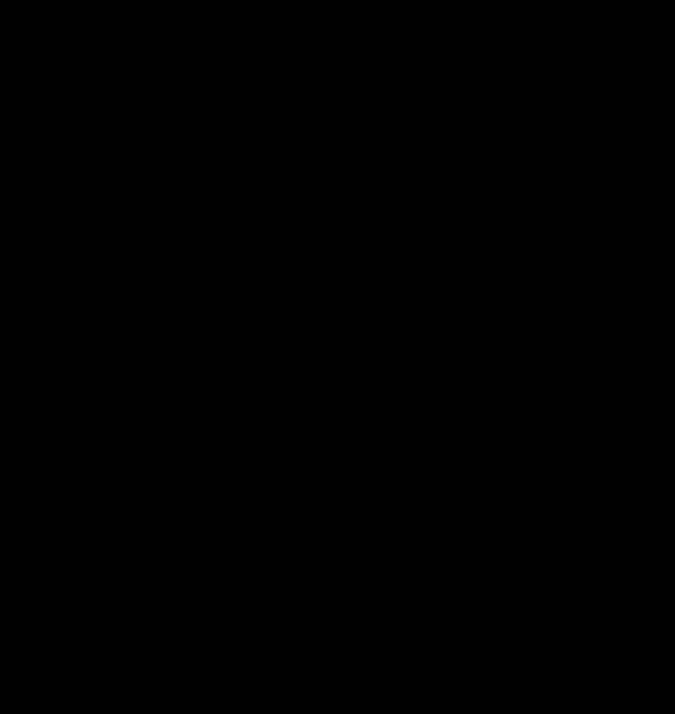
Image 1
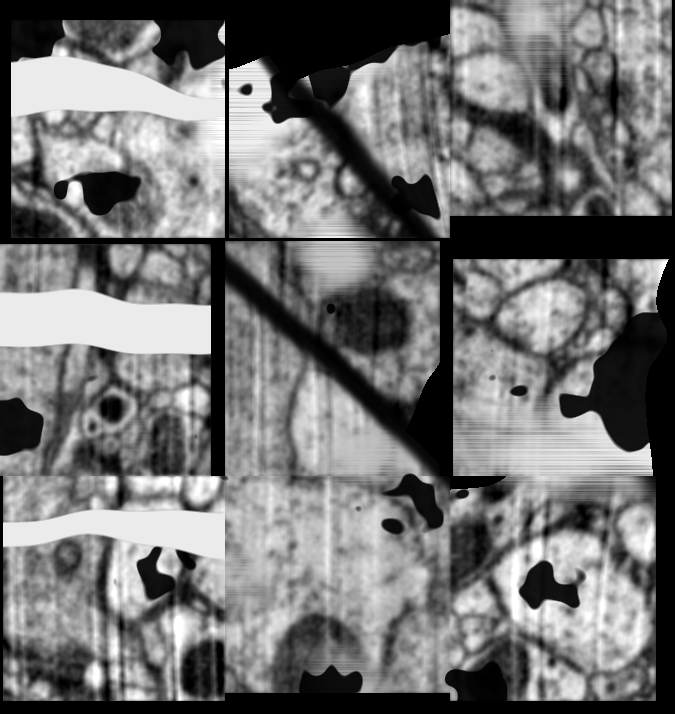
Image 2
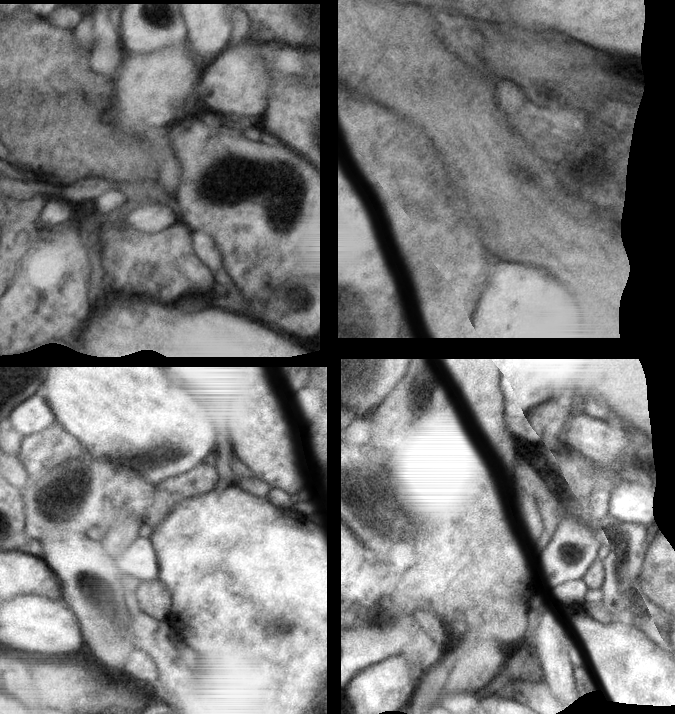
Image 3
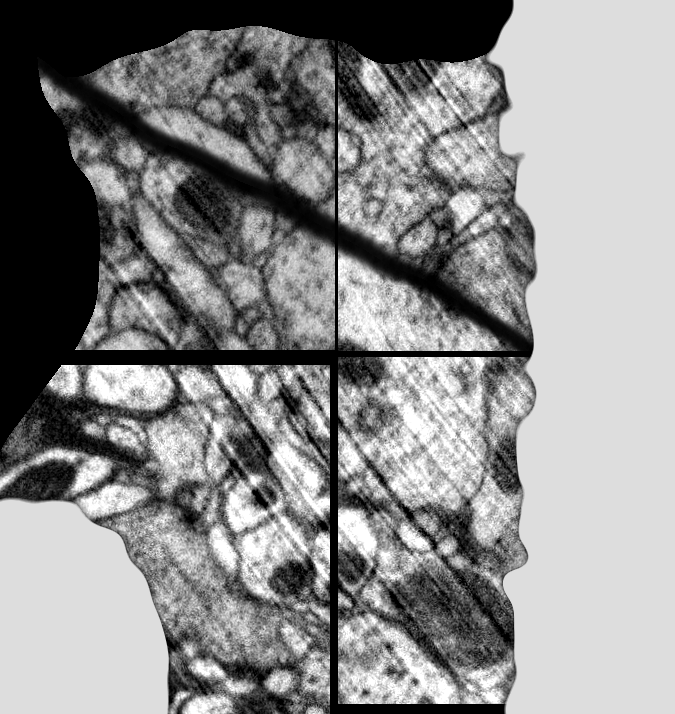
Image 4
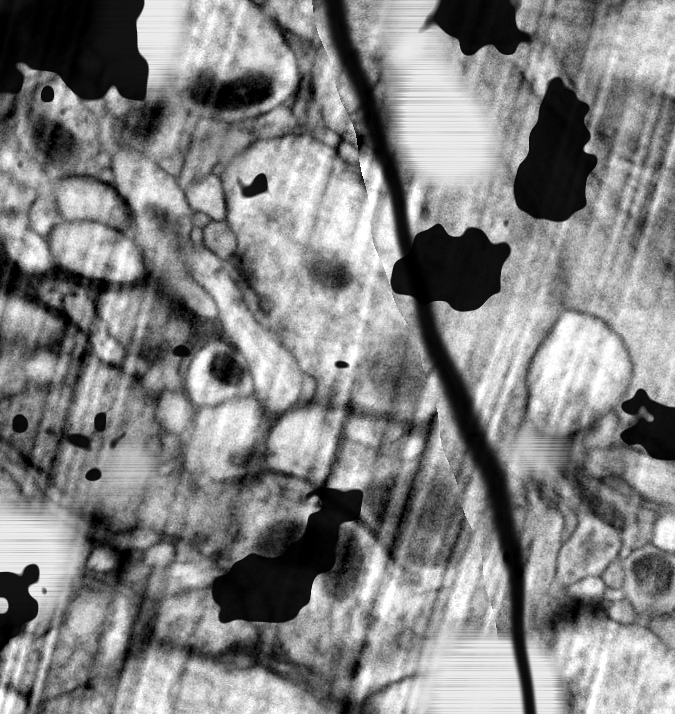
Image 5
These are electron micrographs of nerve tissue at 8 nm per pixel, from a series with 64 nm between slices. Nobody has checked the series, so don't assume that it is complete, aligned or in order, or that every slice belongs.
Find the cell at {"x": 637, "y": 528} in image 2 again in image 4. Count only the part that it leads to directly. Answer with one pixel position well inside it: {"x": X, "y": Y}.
{"x": 302, "y": 164}

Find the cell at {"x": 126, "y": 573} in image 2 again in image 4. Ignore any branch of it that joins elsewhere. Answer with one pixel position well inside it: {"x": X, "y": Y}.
{"x": 274, "y": 560}

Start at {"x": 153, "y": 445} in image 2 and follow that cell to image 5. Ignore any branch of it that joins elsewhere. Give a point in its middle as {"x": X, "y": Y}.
{"x": 654, "y": 579}

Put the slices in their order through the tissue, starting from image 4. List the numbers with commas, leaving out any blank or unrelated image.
4, 5, 3, 2

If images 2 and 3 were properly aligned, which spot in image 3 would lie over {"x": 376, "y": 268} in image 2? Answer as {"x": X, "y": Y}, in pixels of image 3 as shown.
{"x": 588, "y": 125}

